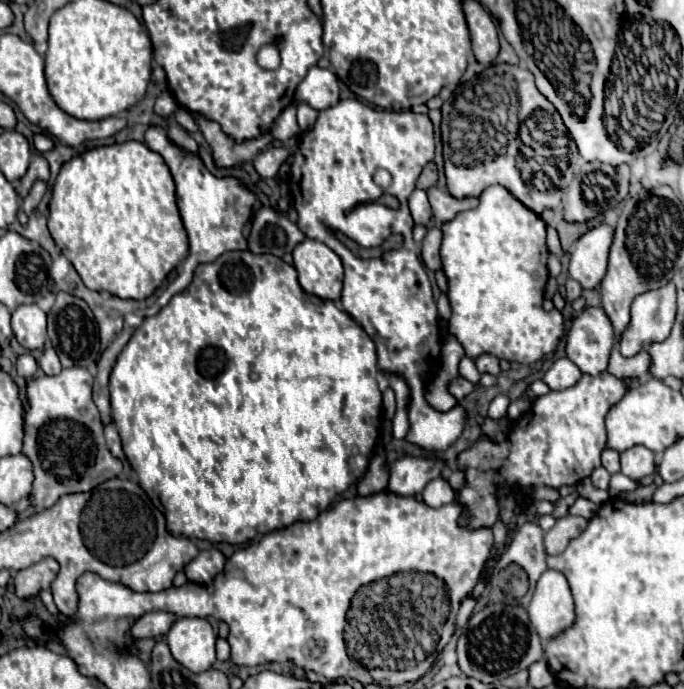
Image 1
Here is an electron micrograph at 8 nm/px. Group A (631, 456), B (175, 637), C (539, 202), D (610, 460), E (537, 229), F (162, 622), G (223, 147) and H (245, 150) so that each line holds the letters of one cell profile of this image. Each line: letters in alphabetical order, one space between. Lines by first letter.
A
B
C
D
E
F
G H

